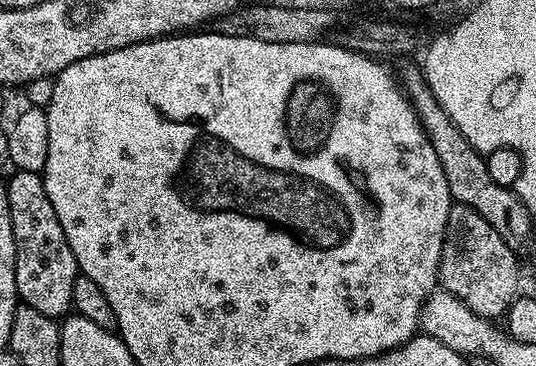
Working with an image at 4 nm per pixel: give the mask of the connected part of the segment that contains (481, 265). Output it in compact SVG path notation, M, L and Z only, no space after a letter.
M453 202L450 217L446 221L446 233L440 258L438 283L443 290L461 299L476 315L493 321L499 320L499 315L500 318L507 316L509 305L518 297L516 286L520 283L520 267L516 264L516 259L518 259L517 252L512 251L510 245L506 245L506 241L502 241L502 237L498 237L498 233L490 225L490 221L486 221L486 217L474 213L474 209L470 209L466 205Z

